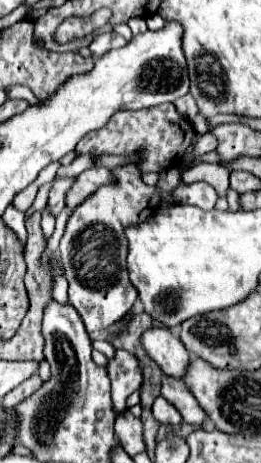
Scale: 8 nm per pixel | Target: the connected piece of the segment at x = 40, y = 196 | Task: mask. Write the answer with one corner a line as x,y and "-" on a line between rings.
53,179
53,181
49,181
49,183
45,183
45,185
41,185
41,189
39,189
39,193
37,193
37,199
35,199
35,203
31,205
31,209
29,209
25,215
31,215
31,213
35,213
35,211
43,211
45,197
47,197
47,193
49,193
49,187
51,187
51,183
55,183
55,179

